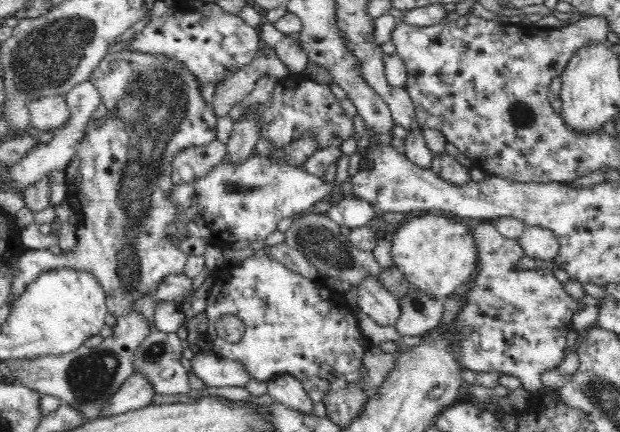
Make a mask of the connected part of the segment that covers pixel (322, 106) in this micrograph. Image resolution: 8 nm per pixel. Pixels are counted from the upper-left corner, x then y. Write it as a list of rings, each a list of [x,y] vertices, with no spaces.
[[[305,72],[289,73],[279,80],[269,102],[270,104],[253,104],[247,111],[256,118],[259,137],[268,139],[277,148],[290,145],[304,135],[311,135],[317,143],[317,149],[321,150],[332,145],[342,145],[355,133],[351,117],[342,109],[340,100],[330,90],[330,84],[313,81]]]

